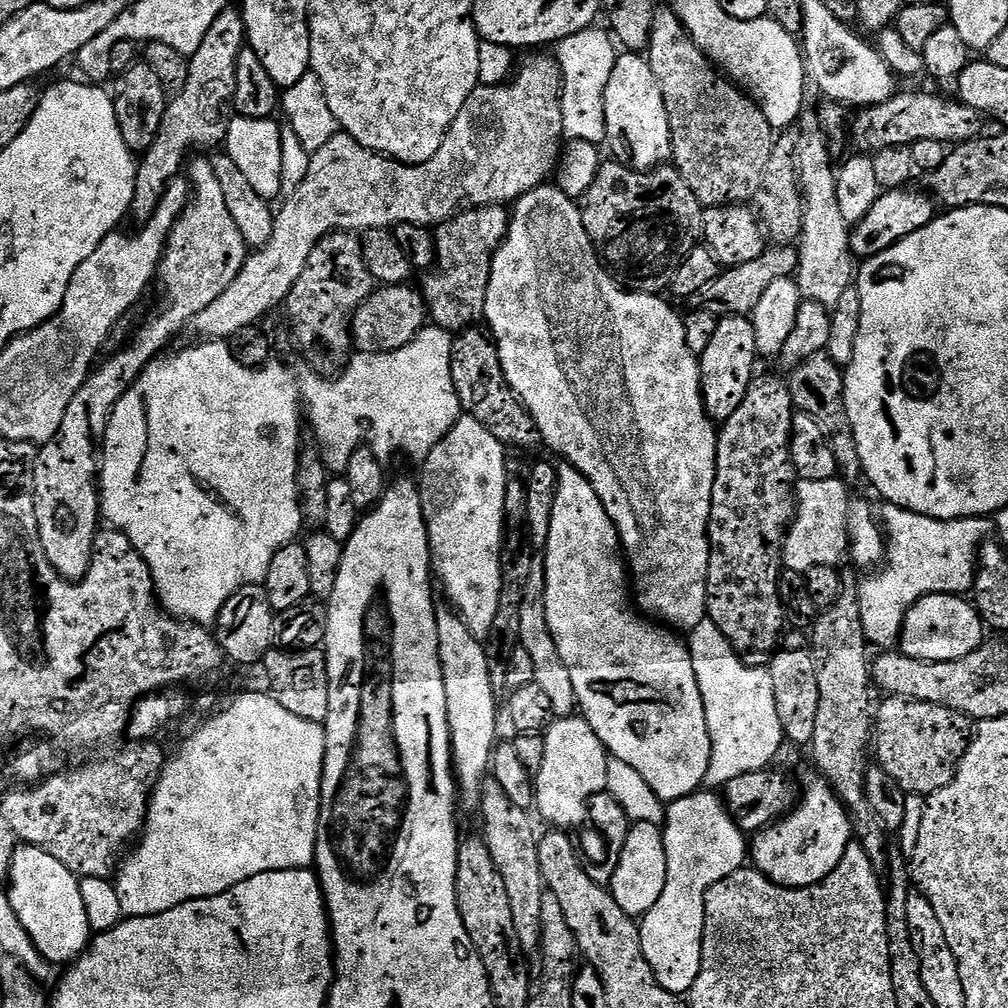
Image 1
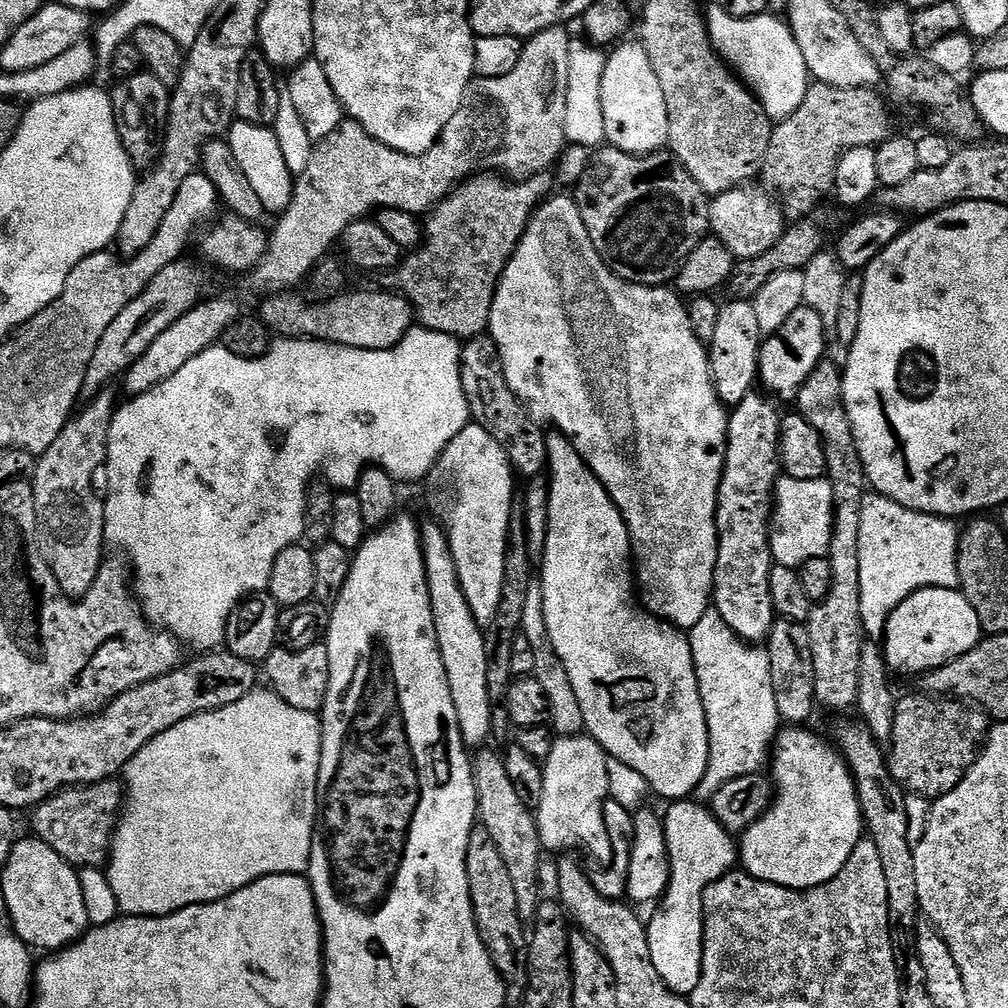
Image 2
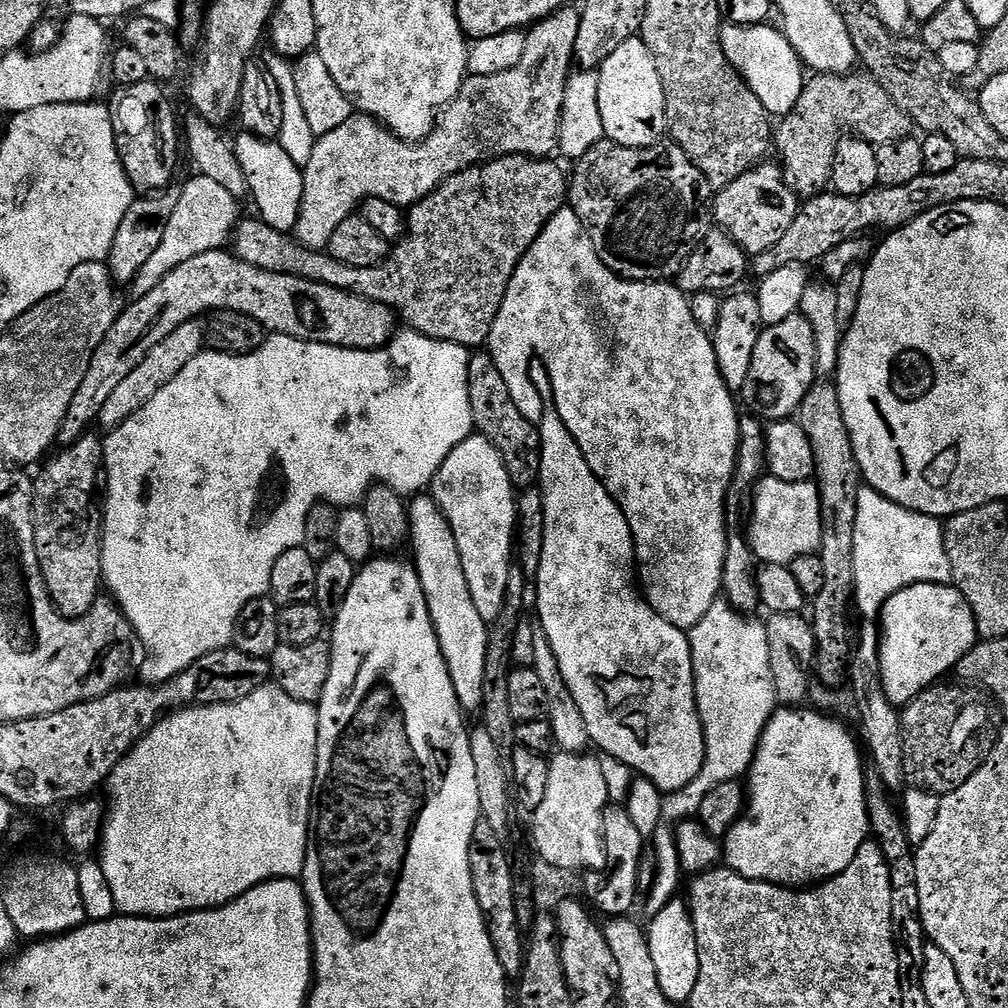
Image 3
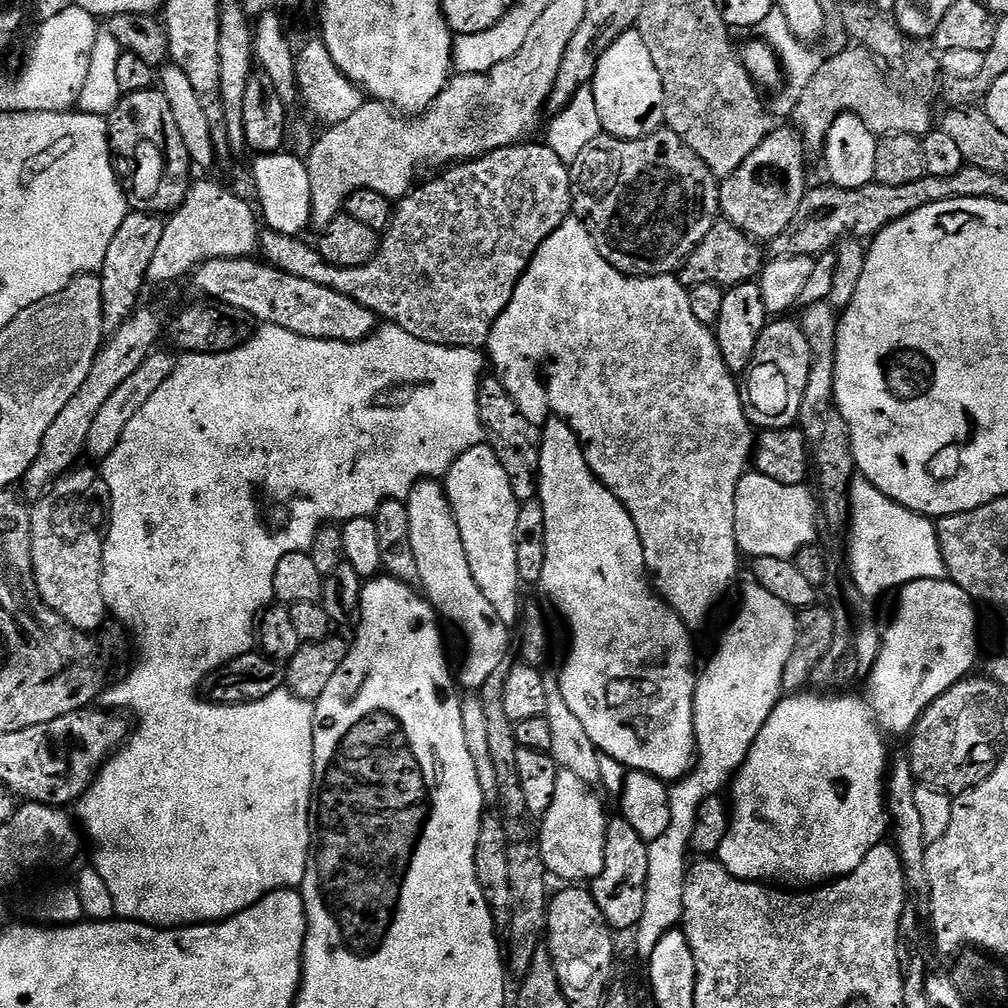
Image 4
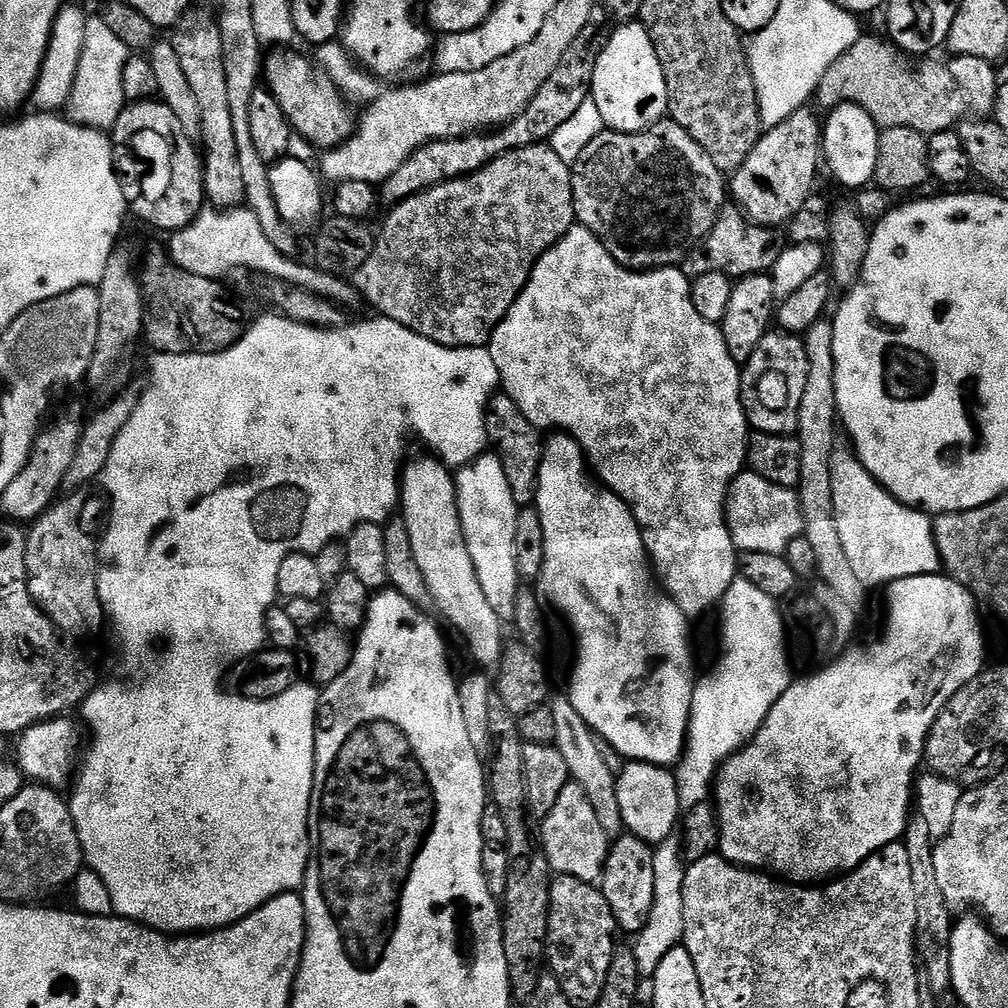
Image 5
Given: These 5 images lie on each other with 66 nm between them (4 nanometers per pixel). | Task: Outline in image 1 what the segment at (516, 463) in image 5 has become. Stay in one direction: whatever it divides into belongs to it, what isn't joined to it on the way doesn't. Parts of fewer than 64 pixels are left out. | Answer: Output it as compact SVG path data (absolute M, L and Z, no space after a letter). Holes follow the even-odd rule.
M473 326L459 333L452 342L452 377L461 409L478 422L482 422L482 426L486 426L486 430L490 430L490 434L494 434L494 438L498 438L498 442L502 442L505 449L521 448L524 452L532 452L542 444L538 426L524 403L517 398L515 390L506 382L495 340L485 331L479 332L480 330L479 327Z

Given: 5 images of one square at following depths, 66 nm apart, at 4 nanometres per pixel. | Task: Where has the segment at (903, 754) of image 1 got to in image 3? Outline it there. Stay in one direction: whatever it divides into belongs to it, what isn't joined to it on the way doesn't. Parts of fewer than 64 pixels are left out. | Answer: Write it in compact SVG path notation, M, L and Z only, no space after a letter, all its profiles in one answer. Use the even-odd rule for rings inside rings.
M939 688L916 697L902 712L904 775L913 789L931 794L947 794L965 784L987 762L1002 727L1001 713L979 691Z

